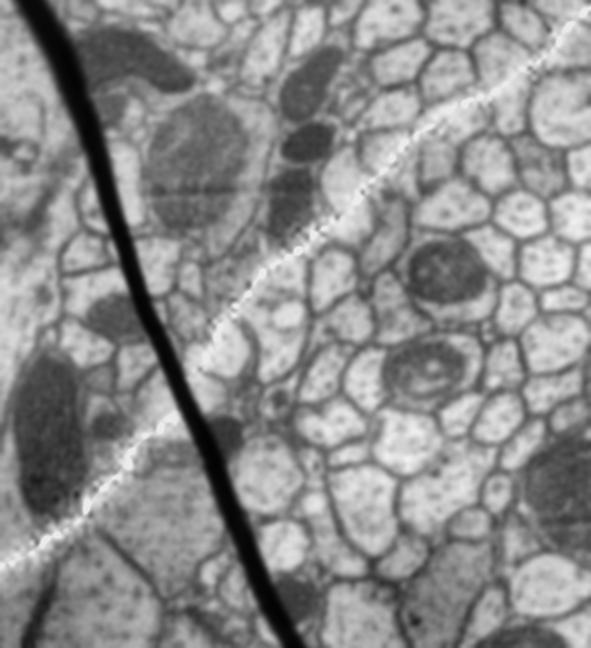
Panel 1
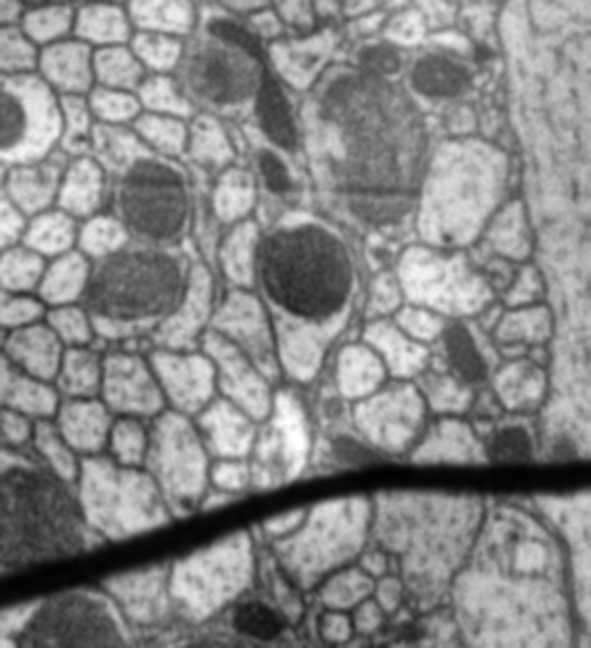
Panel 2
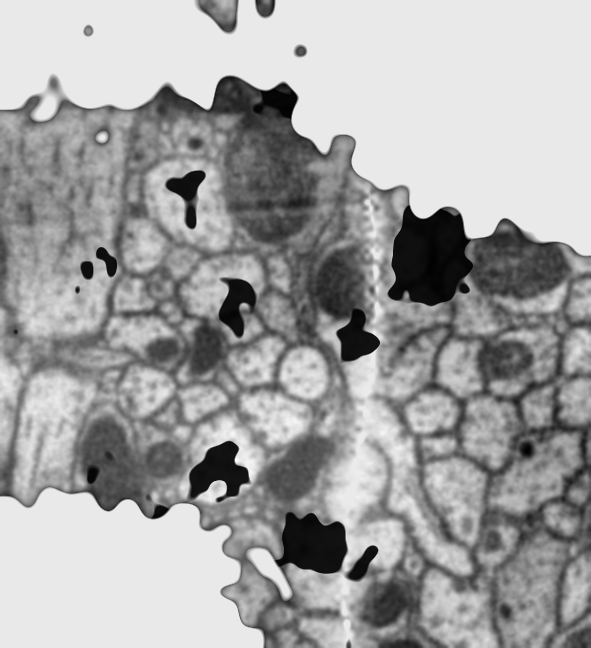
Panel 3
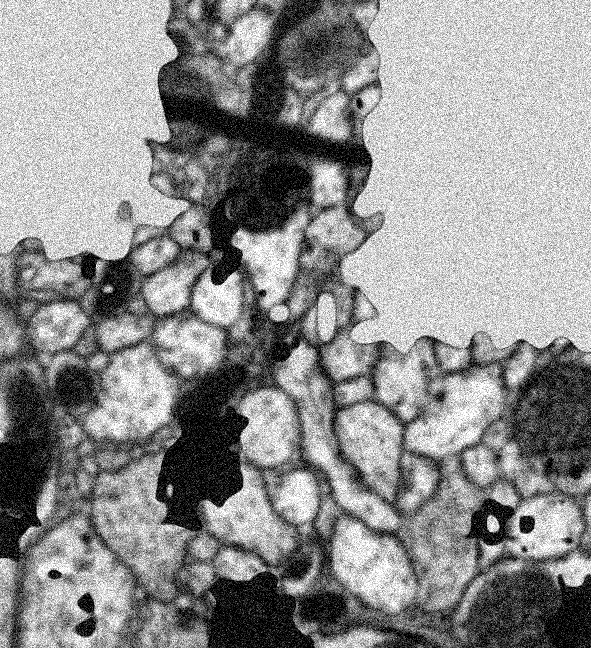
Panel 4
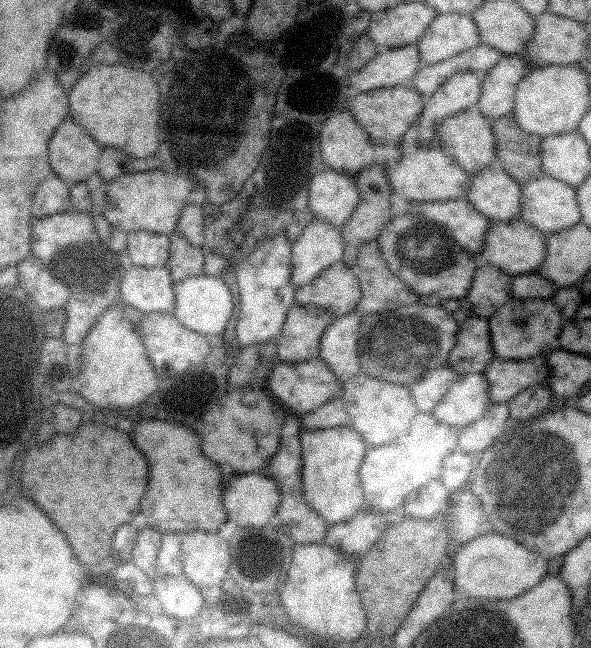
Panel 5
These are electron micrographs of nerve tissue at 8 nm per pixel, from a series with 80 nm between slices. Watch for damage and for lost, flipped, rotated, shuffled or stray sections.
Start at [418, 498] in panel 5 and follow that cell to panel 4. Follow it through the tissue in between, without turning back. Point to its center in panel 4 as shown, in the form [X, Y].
[479, 462]

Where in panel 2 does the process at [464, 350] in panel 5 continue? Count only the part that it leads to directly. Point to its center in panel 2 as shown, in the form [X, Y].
[78, 375]

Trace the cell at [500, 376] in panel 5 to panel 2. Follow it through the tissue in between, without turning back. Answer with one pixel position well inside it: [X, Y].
[8, 387]

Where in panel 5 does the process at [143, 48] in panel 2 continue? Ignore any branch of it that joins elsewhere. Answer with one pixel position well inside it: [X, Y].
[403, 25]

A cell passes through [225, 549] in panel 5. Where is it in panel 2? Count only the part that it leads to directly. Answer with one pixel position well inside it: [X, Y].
[340, 591]

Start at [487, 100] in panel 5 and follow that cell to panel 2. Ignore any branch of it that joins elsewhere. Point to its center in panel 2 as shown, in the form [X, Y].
[77, 116]

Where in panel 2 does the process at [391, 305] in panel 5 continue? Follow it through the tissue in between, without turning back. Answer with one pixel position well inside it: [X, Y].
[178, 332]

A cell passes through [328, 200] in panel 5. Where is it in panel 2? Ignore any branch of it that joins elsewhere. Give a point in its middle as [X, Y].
[233, 195]

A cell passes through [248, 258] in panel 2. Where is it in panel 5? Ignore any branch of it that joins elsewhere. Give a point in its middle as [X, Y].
[321, 244]

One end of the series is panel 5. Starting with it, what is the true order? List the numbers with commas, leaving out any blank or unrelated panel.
5, 1, 3, 4, 2

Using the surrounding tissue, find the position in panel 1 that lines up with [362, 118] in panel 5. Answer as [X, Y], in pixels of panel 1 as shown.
[361, 166]

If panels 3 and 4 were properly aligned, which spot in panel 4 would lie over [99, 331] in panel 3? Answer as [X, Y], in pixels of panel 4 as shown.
[8, 270]

